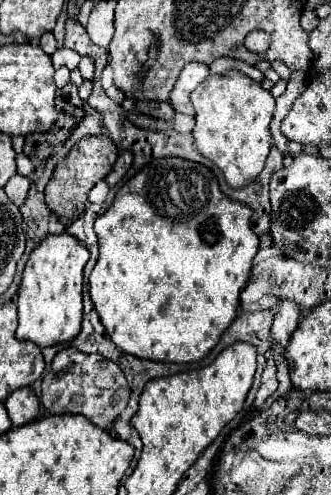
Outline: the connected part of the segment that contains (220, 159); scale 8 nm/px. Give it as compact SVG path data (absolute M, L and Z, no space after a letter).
M227 70L225 74L211 74L201 82L191 94L195 108L195 146L205 154L215 166L225 174L225 180L231 188L241 188L263 170L267 154L273 146L269 124L275 110L275 98L269 90L263 90L259 82L253 82L249 76Z

